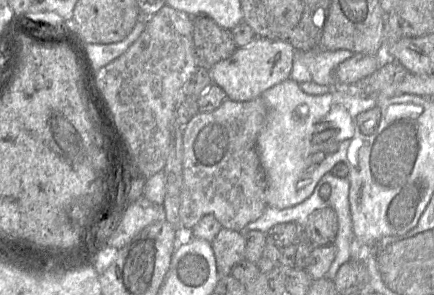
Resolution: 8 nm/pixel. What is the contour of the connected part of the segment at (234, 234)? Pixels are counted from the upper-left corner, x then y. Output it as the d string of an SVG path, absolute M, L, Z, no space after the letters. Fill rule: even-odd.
M222 228L211 245L219 277L230 275L232 267L245 259L246 240L240 231Z

